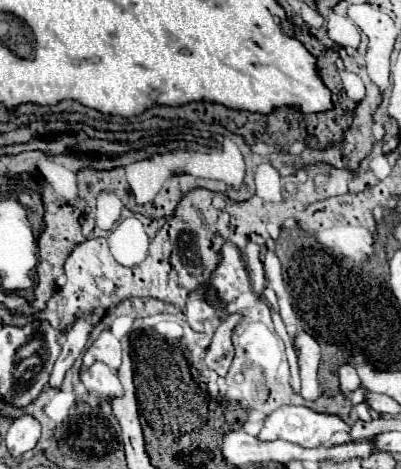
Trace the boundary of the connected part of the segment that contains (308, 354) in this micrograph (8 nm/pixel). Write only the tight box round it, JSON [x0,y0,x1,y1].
[294,329,322,401]

